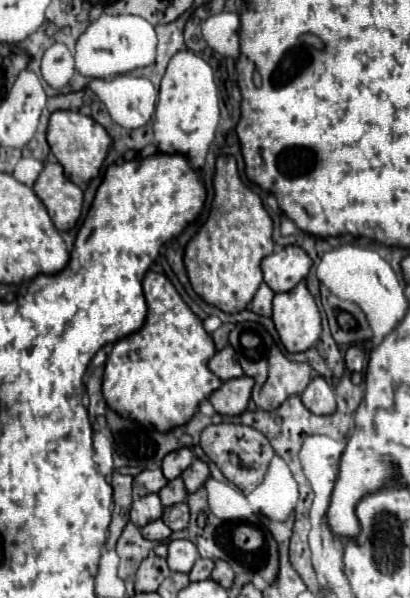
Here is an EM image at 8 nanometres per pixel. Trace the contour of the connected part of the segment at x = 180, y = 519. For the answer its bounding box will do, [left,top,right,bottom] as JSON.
[161,502,189,530]

